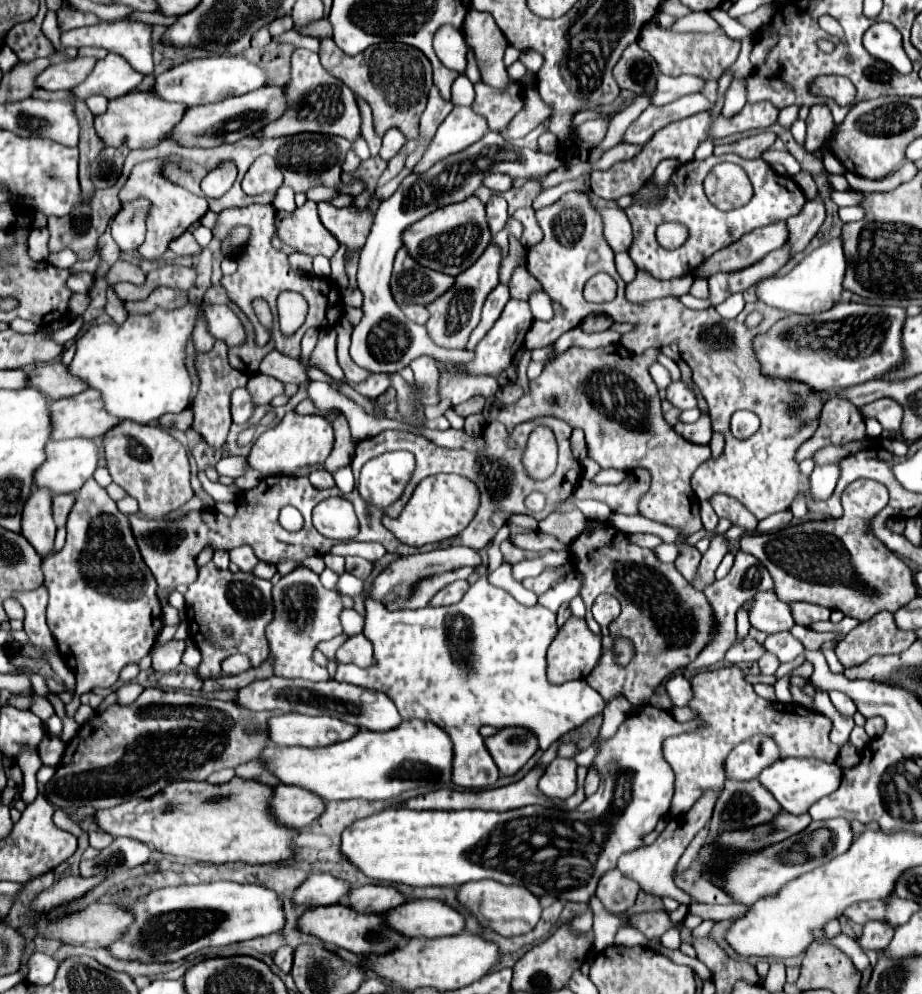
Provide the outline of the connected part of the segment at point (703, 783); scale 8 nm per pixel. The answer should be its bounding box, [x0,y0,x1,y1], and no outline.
[663,666,840,814]

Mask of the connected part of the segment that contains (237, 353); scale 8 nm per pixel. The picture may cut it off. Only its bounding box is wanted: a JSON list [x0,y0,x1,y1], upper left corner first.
[229,322,273,376]

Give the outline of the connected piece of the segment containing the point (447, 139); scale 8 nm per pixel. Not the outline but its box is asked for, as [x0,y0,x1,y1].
[413,106,489,174]

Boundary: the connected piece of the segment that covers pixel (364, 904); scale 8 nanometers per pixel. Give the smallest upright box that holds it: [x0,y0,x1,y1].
[347,886,409,914]

